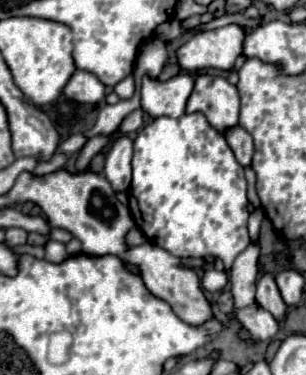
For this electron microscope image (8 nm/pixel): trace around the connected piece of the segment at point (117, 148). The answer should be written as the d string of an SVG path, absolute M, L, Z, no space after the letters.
M121 135L111 141L103 175L113 185L115 191L125 193L131 185L131 157L133 157L133 141L129 137Z

